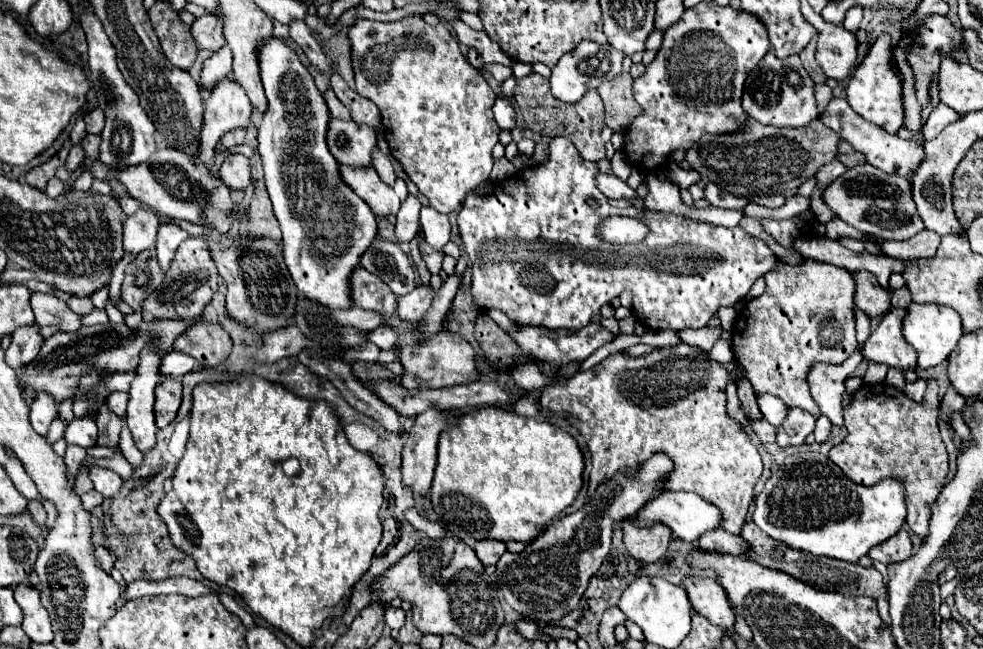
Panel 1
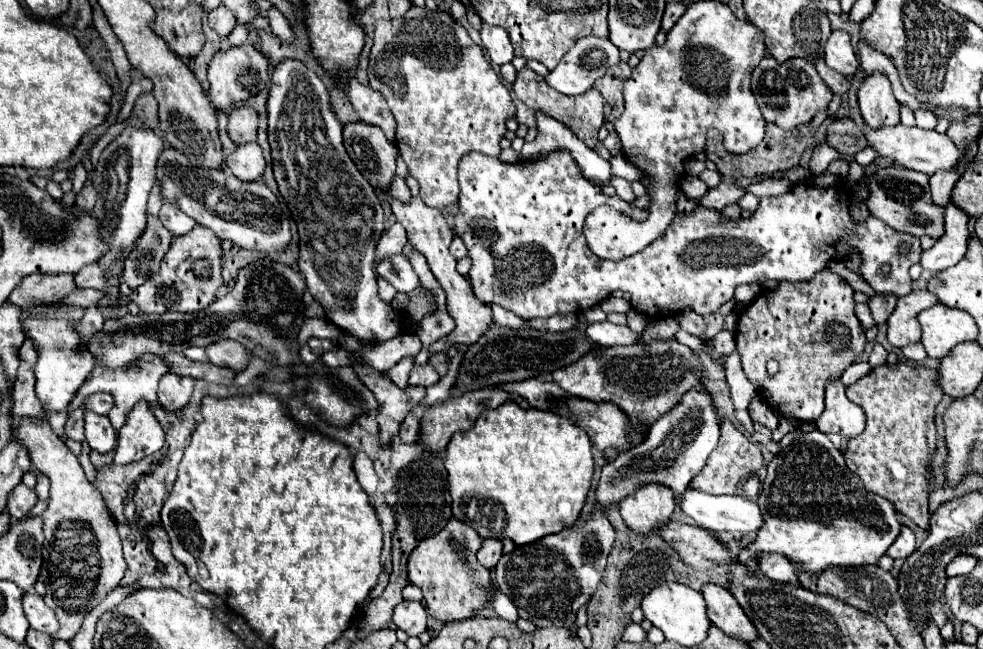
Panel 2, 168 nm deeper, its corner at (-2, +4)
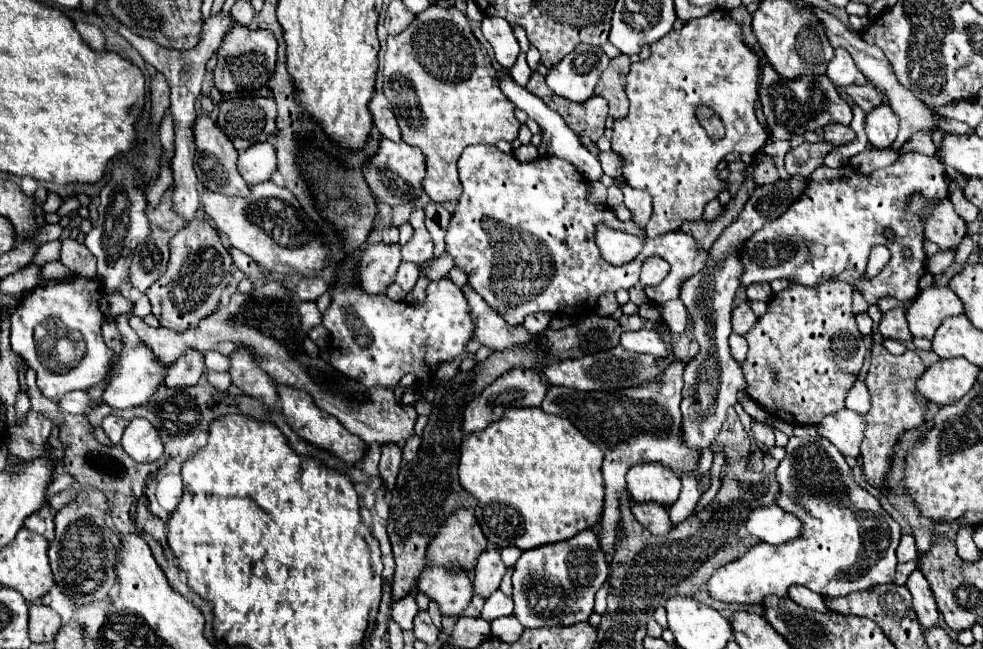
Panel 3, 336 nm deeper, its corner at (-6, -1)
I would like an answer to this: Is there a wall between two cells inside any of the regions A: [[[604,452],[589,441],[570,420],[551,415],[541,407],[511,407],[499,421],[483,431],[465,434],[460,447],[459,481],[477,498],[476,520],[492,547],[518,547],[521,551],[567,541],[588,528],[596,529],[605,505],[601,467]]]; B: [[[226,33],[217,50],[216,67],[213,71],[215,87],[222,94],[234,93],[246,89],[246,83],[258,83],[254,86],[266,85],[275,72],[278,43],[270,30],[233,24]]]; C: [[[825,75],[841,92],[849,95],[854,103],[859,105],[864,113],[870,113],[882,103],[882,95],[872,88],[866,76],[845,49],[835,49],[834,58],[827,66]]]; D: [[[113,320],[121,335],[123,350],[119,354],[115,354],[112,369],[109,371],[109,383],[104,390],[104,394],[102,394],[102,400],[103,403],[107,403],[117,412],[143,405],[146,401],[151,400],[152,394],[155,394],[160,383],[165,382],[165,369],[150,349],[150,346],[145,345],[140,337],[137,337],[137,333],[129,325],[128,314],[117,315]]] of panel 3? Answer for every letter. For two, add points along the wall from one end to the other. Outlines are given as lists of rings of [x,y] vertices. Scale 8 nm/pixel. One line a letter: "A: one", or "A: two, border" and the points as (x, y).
A: one
B: one
C: two, border (868, 83), (866, 82), (861, 85), (849, 84), (840, 89)
D: one

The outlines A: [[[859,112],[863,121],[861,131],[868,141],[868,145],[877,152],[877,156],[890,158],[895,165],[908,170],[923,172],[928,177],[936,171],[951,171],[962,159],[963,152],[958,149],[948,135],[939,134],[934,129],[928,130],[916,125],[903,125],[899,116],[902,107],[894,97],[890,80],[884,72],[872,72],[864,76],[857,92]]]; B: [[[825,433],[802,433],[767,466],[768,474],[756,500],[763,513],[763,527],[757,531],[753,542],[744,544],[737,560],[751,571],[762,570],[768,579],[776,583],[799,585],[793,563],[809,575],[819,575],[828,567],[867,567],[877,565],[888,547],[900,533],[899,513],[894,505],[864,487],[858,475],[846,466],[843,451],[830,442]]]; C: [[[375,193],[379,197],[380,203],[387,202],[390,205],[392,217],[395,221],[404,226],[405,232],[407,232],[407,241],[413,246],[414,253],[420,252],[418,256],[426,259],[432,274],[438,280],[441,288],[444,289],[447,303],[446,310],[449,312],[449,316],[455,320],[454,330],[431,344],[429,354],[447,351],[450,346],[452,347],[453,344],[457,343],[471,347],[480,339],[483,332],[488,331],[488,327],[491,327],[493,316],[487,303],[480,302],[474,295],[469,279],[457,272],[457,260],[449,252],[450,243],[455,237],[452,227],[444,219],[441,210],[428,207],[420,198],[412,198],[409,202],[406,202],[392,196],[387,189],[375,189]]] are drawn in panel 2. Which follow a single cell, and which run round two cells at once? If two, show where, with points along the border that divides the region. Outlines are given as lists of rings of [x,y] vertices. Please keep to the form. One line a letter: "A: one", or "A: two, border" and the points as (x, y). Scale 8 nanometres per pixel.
A: two, border (864, 123), (870, 127), (900, 123)
B: two, border (792, 563), (778, 552), (760, 553), (757, 556), (756, 563), (758, 568)
C: one

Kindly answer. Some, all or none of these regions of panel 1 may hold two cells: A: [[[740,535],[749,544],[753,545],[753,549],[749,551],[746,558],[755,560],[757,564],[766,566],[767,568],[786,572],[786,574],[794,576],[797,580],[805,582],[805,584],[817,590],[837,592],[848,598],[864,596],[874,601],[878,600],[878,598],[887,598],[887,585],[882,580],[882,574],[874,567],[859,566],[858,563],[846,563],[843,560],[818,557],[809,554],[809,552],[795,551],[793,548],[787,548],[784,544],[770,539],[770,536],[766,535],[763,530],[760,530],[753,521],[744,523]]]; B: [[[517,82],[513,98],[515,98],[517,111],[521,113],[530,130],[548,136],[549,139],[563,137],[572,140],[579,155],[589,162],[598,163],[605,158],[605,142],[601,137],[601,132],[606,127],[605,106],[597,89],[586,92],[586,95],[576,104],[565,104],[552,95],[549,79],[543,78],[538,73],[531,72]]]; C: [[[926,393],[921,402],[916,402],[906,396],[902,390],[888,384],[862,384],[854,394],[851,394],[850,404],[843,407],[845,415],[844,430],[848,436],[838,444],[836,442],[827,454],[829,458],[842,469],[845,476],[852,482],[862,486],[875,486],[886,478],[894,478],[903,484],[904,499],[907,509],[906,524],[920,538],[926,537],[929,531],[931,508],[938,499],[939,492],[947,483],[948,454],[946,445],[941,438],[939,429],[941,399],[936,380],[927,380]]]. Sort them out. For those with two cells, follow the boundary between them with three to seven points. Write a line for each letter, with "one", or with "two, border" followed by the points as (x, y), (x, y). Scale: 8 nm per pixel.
A: one
B: one
C: one

